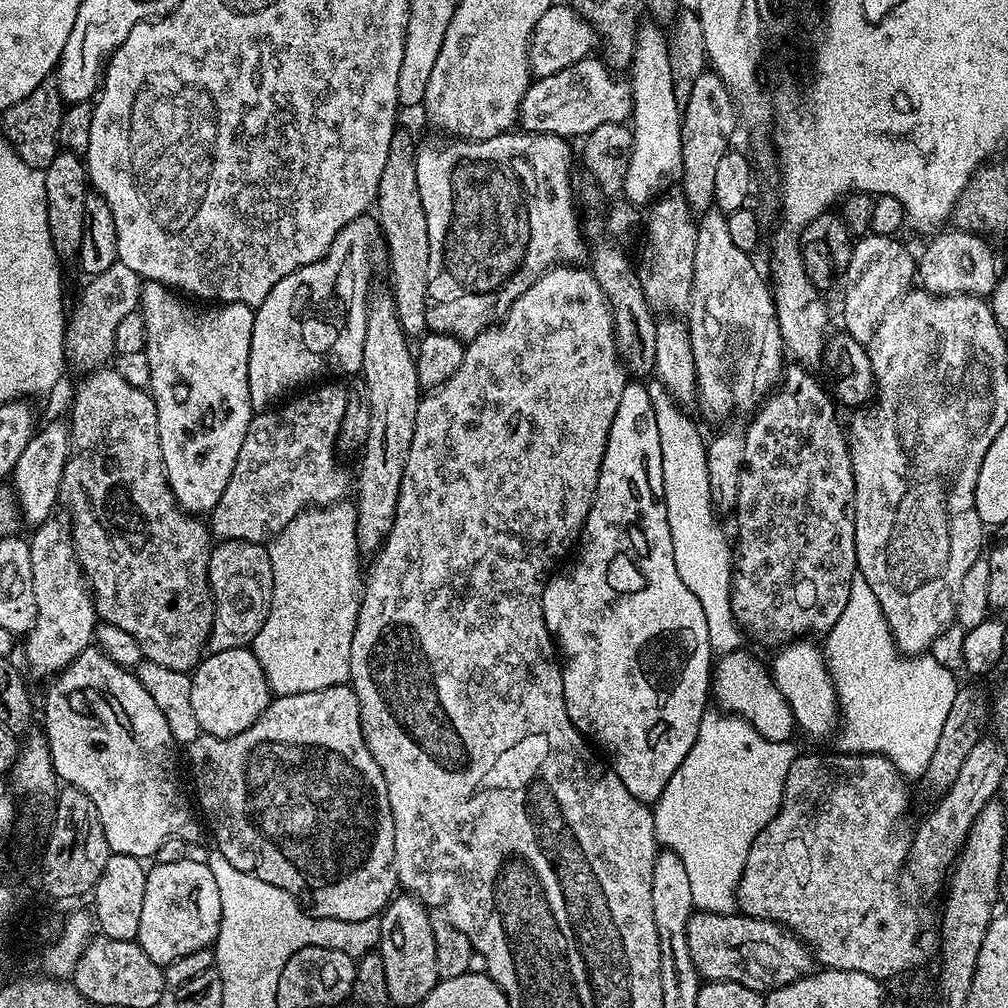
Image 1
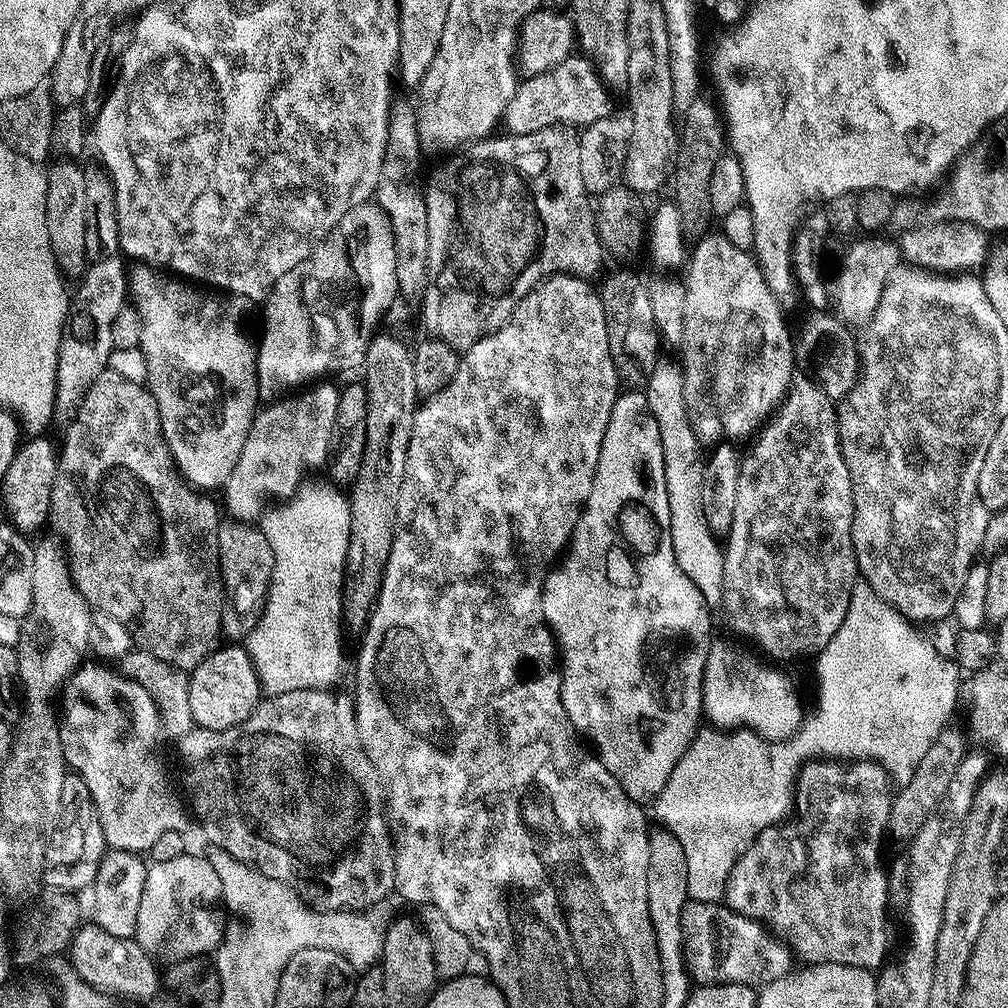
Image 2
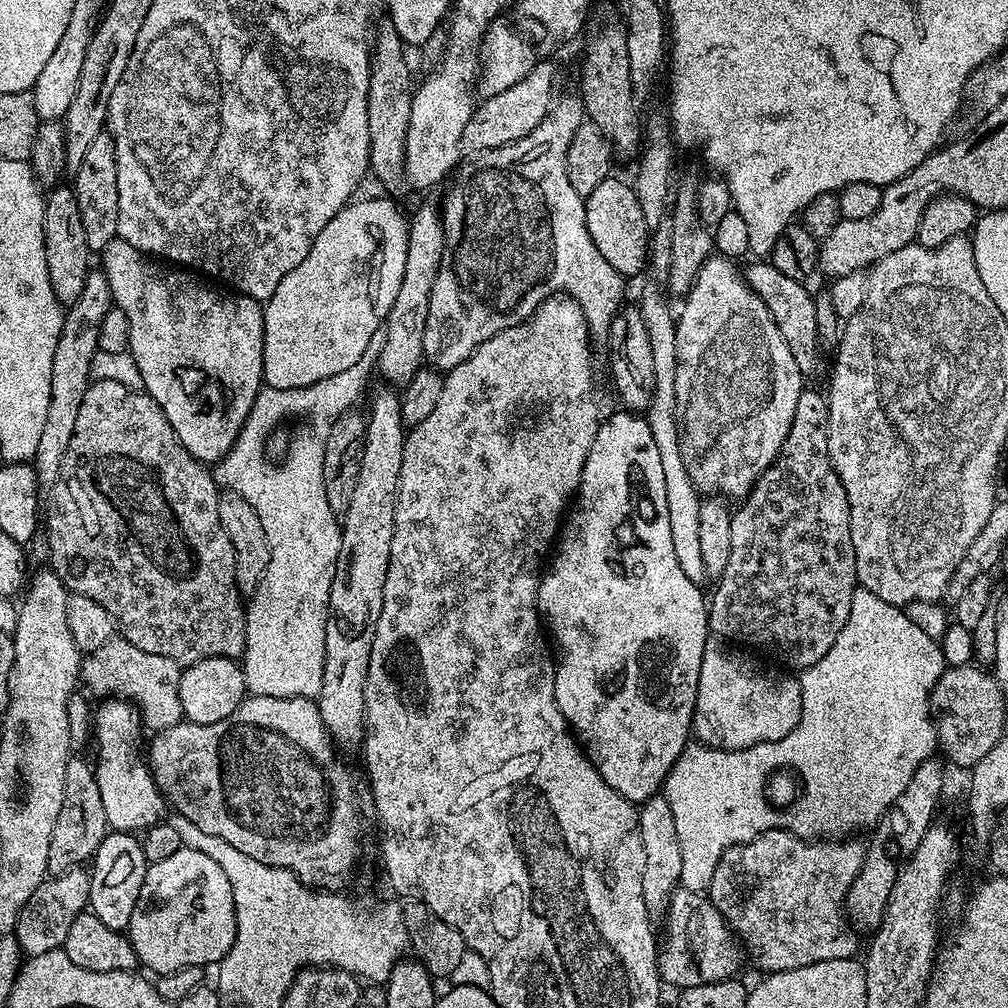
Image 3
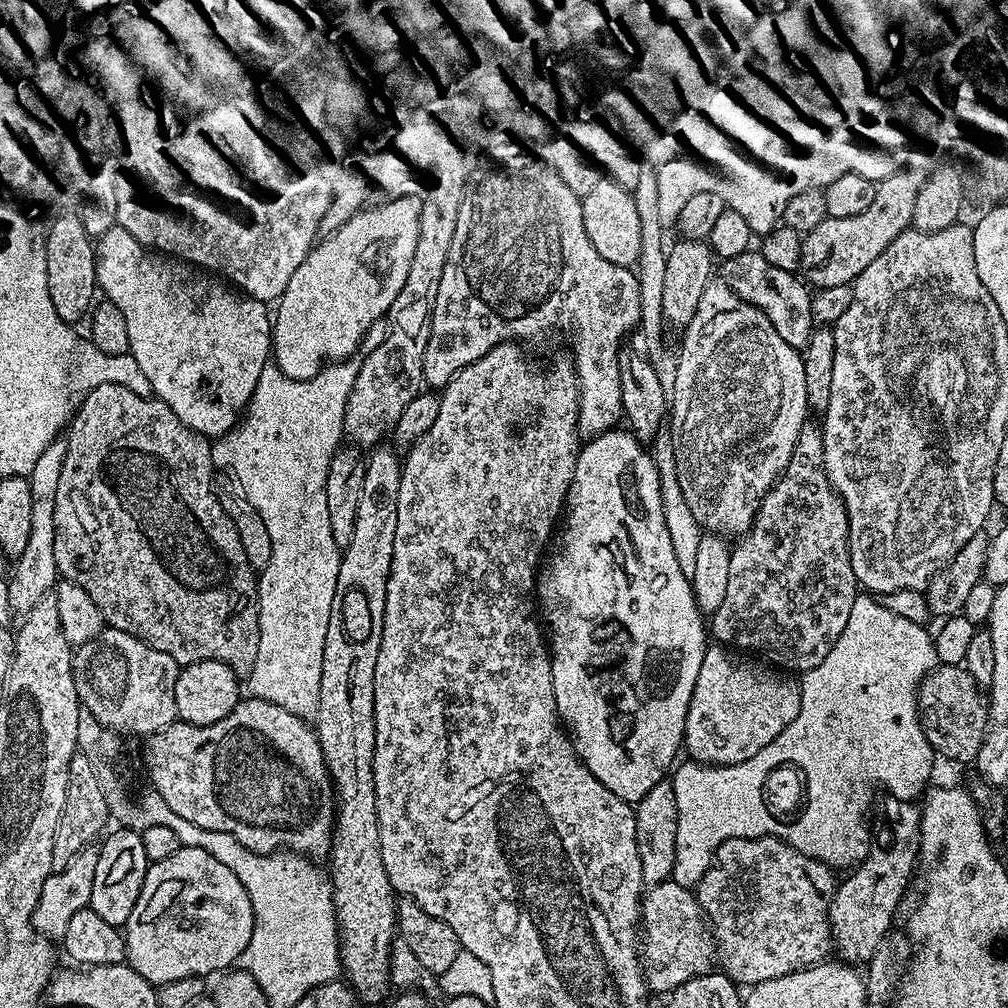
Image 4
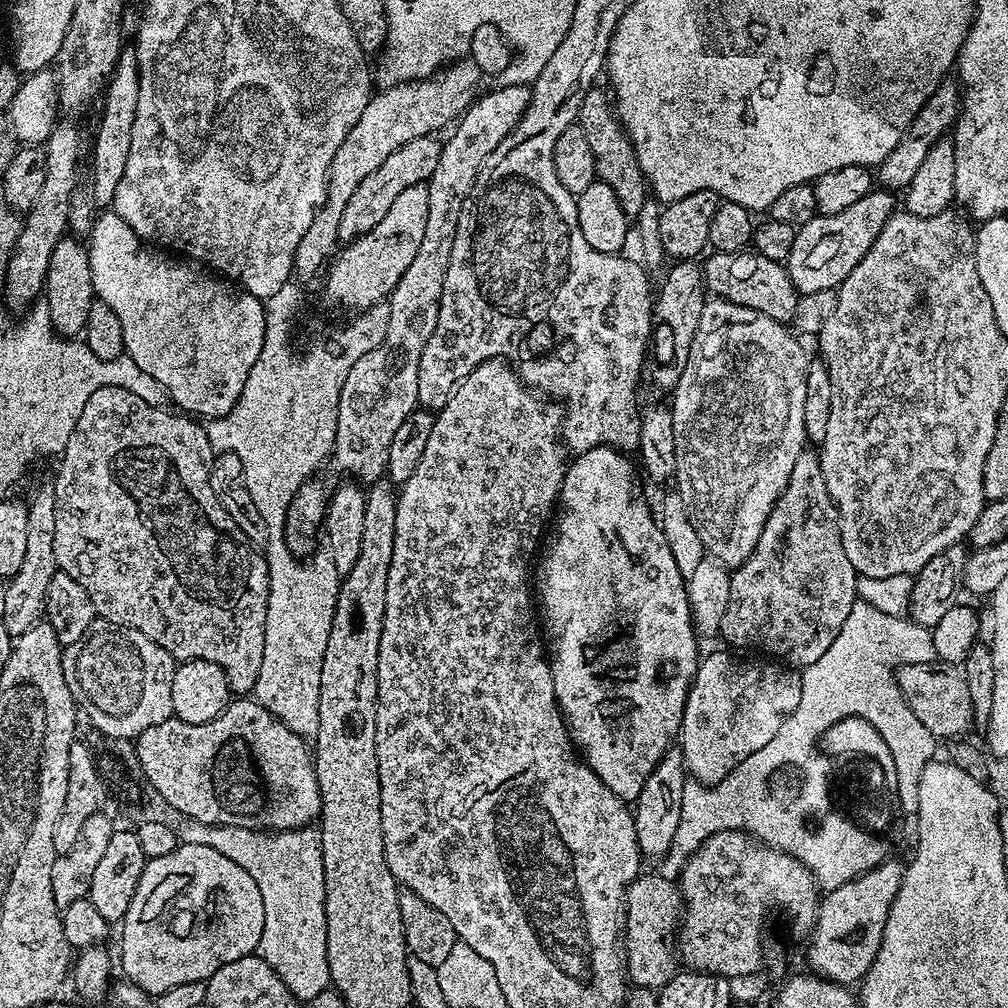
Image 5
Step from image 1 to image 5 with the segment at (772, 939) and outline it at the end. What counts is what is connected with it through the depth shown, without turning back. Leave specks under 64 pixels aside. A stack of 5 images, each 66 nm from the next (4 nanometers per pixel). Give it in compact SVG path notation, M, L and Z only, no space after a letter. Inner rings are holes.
M641 874L630 882L624 892L626 901L626 956L636 968L644 964L643 987L653 990L663 988L678 971L678 956L664 943L673 939L682 916L682 897L679 887L664 875L647 876ZM628 944L628 948L627 948ZM632 959L632 960L631 960ZM677 964L677 965L676 965Z

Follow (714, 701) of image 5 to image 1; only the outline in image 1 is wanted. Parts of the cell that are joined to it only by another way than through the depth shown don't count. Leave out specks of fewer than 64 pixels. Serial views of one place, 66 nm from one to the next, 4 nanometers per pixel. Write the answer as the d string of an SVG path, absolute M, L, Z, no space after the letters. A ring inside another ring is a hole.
M737 650L723 653L723 655L715 661L710 679L710 692L714 697L715 703L717 700L717 702L721 704L719 707L723 709L725 713L735 714L737 717L747 720L748 723L755 726L758 730L758 734L764 736L764 739L779 740L781 742L791 741L792 731L795 733L798 725L786 698L782 694L782 690L776 685L775 680L772 679L769 669L765 667L765 665L763 668L750 653L744 651L745 650Z

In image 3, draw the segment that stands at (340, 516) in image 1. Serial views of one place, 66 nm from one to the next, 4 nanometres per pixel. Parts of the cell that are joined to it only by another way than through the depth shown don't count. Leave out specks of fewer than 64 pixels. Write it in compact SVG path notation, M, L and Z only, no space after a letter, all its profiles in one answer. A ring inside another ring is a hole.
M387 331L376 332L374 338L370 338L370 346L366 346L366 354L362 354L362 358L358 358L358 362L354 362L350 370L342 370L342 374L334 374L305 388L278 390L267 386L261 387L234 446L224 455L224 459L219 461L218 468L228 472L228 480L232 483L229 485L244 496L246 502L250 502L250 506L254 506L262 522L262 530L266 530L266 542L270 542L270 566L266 566L262 582L256 587L256 591L251 593L244 621L244 686L253 696L316 698L322 690L322 674L326 662L326 626L330 615L330 586L336 573L342 529L337 513L332 512L330 502L326 502L326 486L322 478L324 439L328 437L330 425L342 413L359 405L356 403L360 400L360 391L367 386L368 375L377 367L387 337ZM295 416L305 416L308 425L293 438L292 445L284 456L284 465L281 468L272 468L267 454L264 453L264 439L275 430L276 424L282 423L283 420L292 420Z

